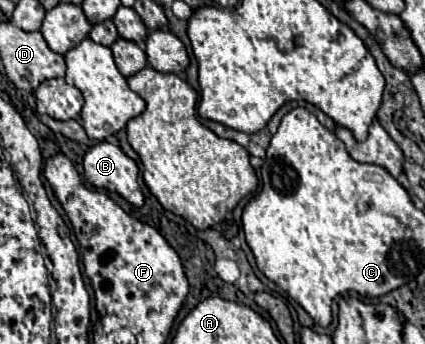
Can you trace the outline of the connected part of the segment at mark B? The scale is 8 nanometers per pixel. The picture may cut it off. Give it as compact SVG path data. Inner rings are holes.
M100 141L84 155L84 177L96 189L116 191L130 205L140 207L144 195L138 185L138 165L122 153L118 145Z

